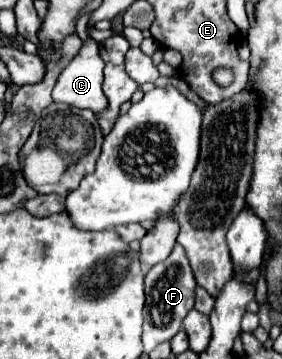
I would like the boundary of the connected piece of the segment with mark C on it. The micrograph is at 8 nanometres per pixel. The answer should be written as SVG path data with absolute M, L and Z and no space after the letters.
M88 40L74 56L74 60L58 76L52 90L54 102L70 104L76 108L90 108L94 114L108 108L102 90L105 63L98 56L98 42Z

